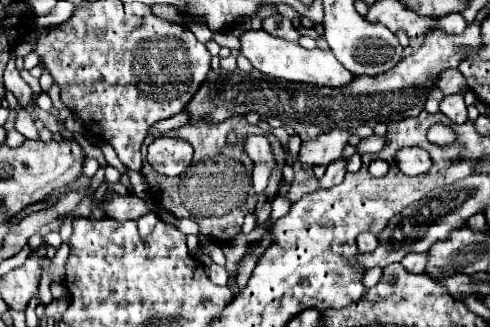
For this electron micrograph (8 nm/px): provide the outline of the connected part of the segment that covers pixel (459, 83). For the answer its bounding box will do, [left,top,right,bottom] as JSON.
[437,69,469,95]

